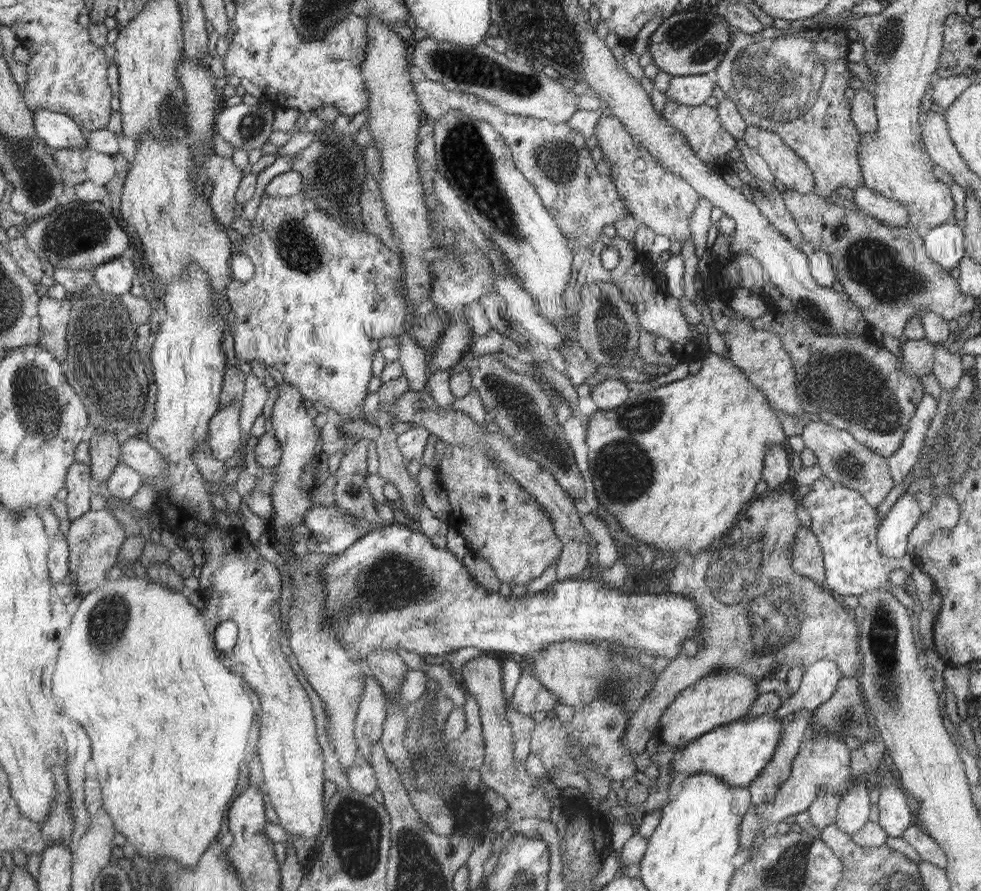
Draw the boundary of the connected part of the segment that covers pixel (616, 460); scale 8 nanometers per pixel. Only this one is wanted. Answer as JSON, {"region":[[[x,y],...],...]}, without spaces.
{"region":[[[710,350],[708,352],[702,354],[701,356],[702,361],[702,367],[700,371],[697,374],[694,375],[688,375],[687,377],[681,379],[672,381],[671,383],[664,384],[663,386],[660,386],[656,389],[651,389],[649,391],[645,392],[637,392],[633,393],[631,398],[628,398],[627,402],[622,404],[622,406],[618,408],[614,408],[614,410],[599,410],[594,413],[594,415],[588,420],[588,429],[586,433],[586,444],[589,449],[588,454],[588,463],[589,463],[589,471],[592,474],[592,482],[595,490],[595,495],[598,499],[598,502],[604,506],[605,510],[610,512],[612,516],[615,516],[617,521],[621,524],[623,530],[625,530],[630,536],[634,537],[637,540],[640,540],[646,544],[651,545],[654,547],[657,552],[661,555],[661,552],[665,552],[666,554],[675,554],[676,551],[679,551],[680,549],[684,549],[690,553],[692,556],[698,556],[698,553],[700,551],[704,551],[704,549],[716,545],[721,544],[723,540],[723,536],[726,535],[726,532],[735,524],[737,521],[736,518],[738,518],[738,514],[740,514],[740,510],[744,508],[744,504],[754,496],[754,488],[756,488],[756,482],[758,480],[762,480],[762,466],[764,466],[765,457],[767,456],[767,453],[769,452],[770,446],[772,444],[780,444],[782,445],[782,442],[786,440],[786,436],[784,436],[784,432],[782,432],[782,424],[780,424],[780,420],[778,420],[778,416],[772,412],[772,403],[764,397],[764,392],[760,391],[760,388],[756,387],[754,383],[750,382],[750,380],[747,379],[746,374],[744,374],[744,371],[734,362],[732,362],[732,359],[728,359],[725,357],[722,357]]]}

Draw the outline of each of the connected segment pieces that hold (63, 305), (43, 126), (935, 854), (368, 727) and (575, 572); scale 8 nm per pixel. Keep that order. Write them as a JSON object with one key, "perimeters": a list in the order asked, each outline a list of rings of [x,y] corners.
{"perimeters":[[[[44,295],[40,300],[39,316],[42,318],[43,336],[40,336],[38,344],[48,349],[61,362],[66,361],[68,355],[66,337],[70,312],[69,296],[57,300]]],[[[36,110],[35,132],[46,141],[48,148],[86,148],[89,146],[87,132],[71,116],[52,110]]],[[[918,824],[911,825],[904,830],[901,837],[916,849],[922,860],[932,863],[938,868],[946,868],[948,857],[940,844],[927,833],[927,830],[922,829]]],[[[368,673],[364,682],[362,702],[355,720],[357,748],[370,760],[374,742],[381,740],[387,718],[387,697],[375,678]]],[[[588,541],[572,542],[564,546],[564,552],[558,556],[556,581],[574,579],[586,575],[588,569]]]]}

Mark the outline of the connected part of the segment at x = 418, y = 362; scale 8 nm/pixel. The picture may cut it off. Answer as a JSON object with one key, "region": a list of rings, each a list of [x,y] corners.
{"region":[[[408,329],[404,333],[396,335],[395,338],[400,346],[398,362],[400,362],[403,374],[409,382],[409,388],[416,391],[429,390],[426,374],[428,368],[426,354],[429,350],[424,349]]]}

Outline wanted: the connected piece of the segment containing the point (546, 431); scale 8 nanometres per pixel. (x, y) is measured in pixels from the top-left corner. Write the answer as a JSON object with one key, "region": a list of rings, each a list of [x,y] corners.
{"region":[[[494,352],[476,357],[469,355],[464,365],[470,371],[472,387],[482,398],[485,411],[494,411],[494,422],[508,434],[517,450],[550,471],[574,500],[584,497],[586,486],[582,474],[578,472],[574,456],[564,442],[564,432],[558,424],[550,396],[542,389],[540,382],[535,381],[531,374],[516,373],[506,368],[502,362],[498,362]]]}

